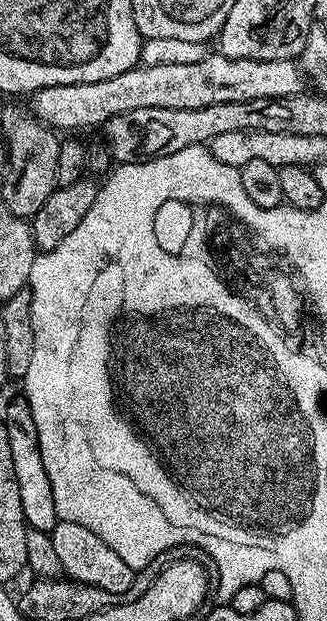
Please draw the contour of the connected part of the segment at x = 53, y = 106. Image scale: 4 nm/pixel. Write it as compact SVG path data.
M220 51L210 52L199 63L167 63L144 65L123 71L115 79L103 79L99 83L71 83L43 87L32 94L31 113L54 131L61 129L93 129L104 126L123 111L135 111L139 107L171 107L194 109L211 107L215 103L239 103L243 99L267 99L268 97L295 97L302 92L303 74L296 60L231 59Z

